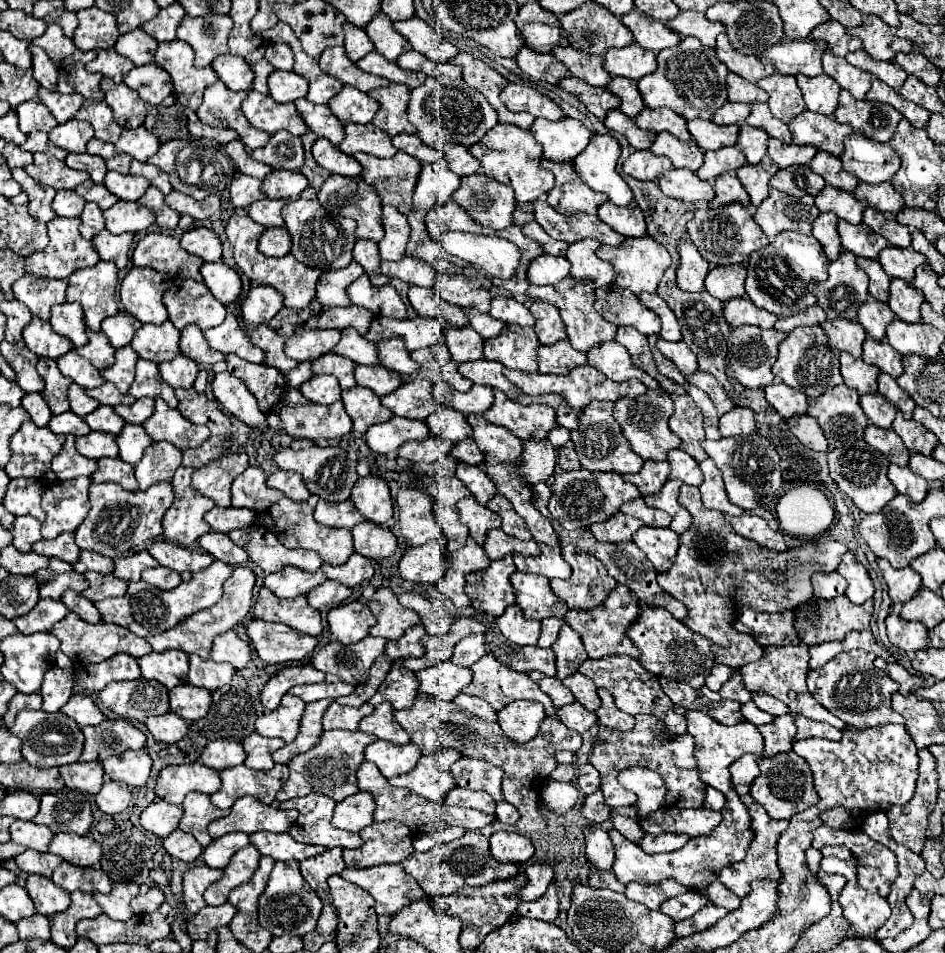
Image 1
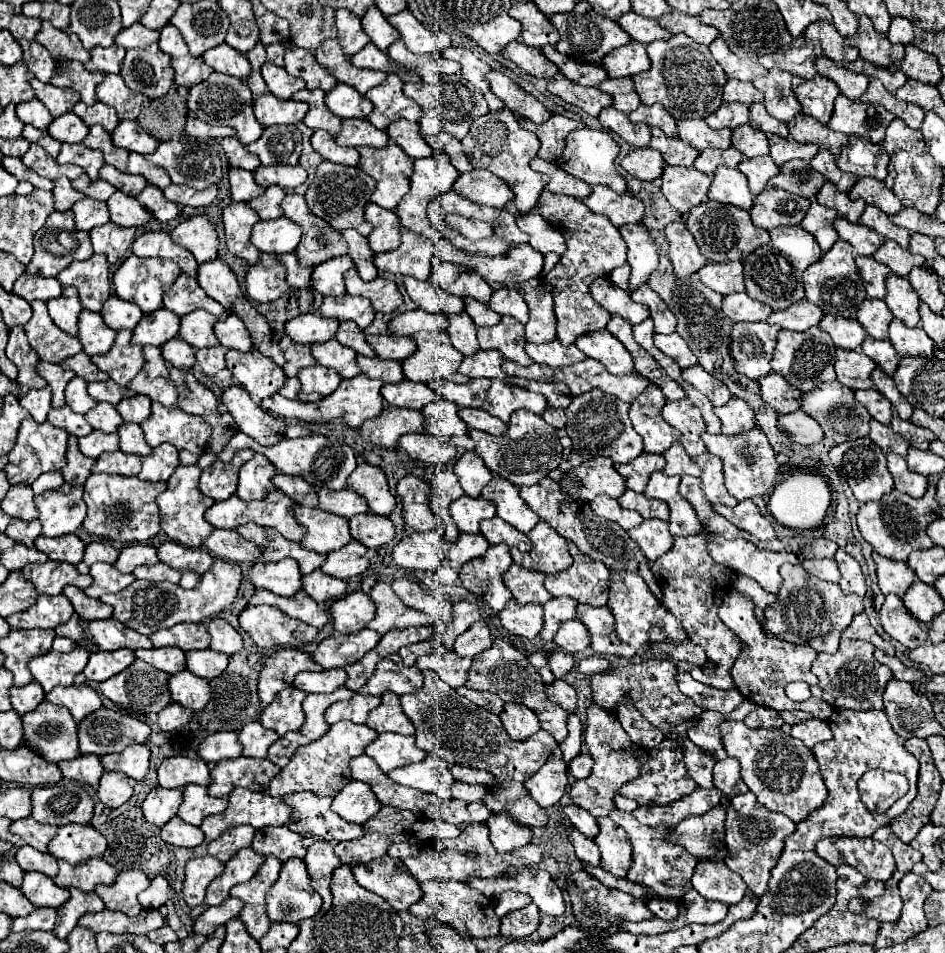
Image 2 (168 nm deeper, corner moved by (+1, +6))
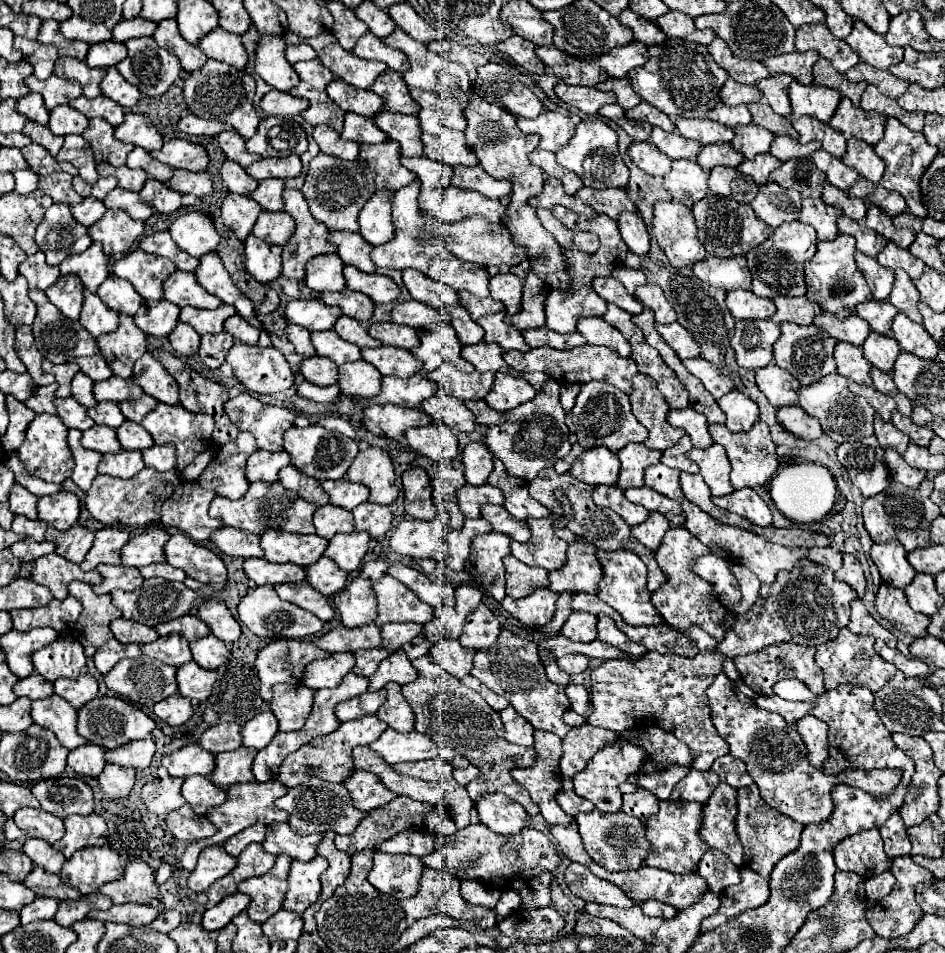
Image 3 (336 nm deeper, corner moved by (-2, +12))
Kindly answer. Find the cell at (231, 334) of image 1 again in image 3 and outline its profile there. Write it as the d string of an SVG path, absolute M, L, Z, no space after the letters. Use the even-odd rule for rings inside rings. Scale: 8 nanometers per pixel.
M230 316L226 322L224 322L224 330L230 332L236 340L244 342L244 344L258 344L258 334L260 330L252 324L248 324L242 316Z

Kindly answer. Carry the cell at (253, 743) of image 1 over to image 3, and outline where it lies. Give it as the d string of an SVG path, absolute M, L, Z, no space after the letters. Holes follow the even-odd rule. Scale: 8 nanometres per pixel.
M268 710L268 712L260 712L258 716L254 716L252 720L248 720L242 728L242 742L248 748L256 748L262 750L264 746L270 744L270 740L274 738L274 734L278 732L278 720L276 716Z

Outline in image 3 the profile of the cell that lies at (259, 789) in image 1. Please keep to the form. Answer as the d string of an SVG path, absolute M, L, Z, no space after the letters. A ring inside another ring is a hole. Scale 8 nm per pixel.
M240 746L234 752L222 752L216 754L216 768L210 774L212 784L218 788L228 788L238 782L252 782L252 760L256 756L256 750Z

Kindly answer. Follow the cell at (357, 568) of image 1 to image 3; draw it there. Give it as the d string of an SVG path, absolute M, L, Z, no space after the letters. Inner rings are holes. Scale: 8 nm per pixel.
M350 532L350 534L336 534L328 548L326 548L326 556L332 558L340 570L344 572L354 572L358 570L366 550L368 550L368 540L370 534L368 532Z

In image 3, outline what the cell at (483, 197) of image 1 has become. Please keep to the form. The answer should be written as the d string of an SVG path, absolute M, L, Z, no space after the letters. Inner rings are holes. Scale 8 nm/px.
M454 166L452 184L466 190L476 190L488 198L504 198L512 192L510 180L496 180L488 176L480 166Z

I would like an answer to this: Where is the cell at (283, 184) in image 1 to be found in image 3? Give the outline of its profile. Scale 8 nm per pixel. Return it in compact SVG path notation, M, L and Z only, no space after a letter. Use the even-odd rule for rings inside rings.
M286 156L286 158L262 158L246 168L246 172L256 180L266 178L296 178L302 172L302 162L298 156Z

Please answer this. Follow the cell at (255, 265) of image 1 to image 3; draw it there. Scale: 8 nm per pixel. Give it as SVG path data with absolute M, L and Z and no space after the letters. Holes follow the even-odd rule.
M228 194L220 206L222 222L240 240L246 240L246 236L252 232L260 212L262 208L250 196L240 196L240 194Z

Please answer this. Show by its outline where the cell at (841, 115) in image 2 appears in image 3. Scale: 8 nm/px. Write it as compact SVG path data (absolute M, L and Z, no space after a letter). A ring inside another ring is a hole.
M842 98L840 108L828 122L834 130L846 134L846 136L856 136L858 140L864 140L866 144L876 144L882 134L884 134L884 124L886 116L880 116L876 112L864 112L862 108L852 106L848 98Z

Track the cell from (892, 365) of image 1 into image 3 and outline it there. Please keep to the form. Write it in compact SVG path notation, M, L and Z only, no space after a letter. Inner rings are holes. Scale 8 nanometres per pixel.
M870 332L870 336L866 338L864 346L862 346L864 358L878 370L882 372L892 372L894 368L894 360L900 354L900 346L896 344L896 340L892 336L882 336L876 332Z

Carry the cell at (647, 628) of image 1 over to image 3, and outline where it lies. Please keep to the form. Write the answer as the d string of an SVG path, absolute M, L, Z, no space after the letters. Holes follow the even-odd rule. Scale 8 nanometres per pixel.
M596 550L596 558L600 566L604 568L604 576L598 584L598 598L606 604L610 604L616 612L622 614L622 618L632 626L650 626L650 624L662 624L660 614L656 608L652 608L650 592L646 588L646 564L640 560L636 552L630 550Z

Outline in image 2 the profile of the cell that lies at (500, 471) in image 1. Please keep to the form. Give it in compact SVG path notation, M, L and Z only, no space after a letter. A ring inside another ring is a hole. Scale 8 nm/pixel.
M461 408L459 416L469 428L475 428L475 430L481 430L481 432L487 432L487 434L493 434L493 436L503 436L505 430L507 430L505 422L487 414L481 408Z

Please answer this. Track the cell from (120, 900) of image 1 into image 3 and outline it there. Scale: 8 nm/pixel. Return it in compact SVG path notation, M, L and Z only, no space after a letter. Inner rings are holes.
M130 862L124 876L116 882L104 884L100 892L110 896L114 904L150 904L154 898L158 898L158 884L154 870L146 862Z

